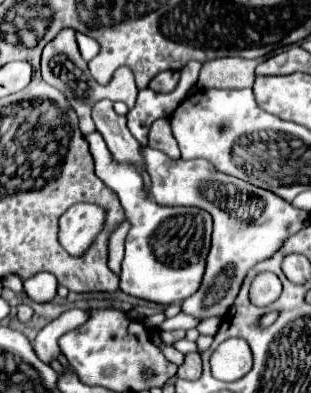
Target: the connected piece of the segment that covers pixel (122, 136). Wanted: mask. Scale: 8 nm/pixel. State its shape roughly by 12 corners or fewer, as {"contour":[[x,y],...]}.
{"contour":[[110,100],[92,116],[116,162],[144,170],[142,144],[130,134],[126,116]]}

